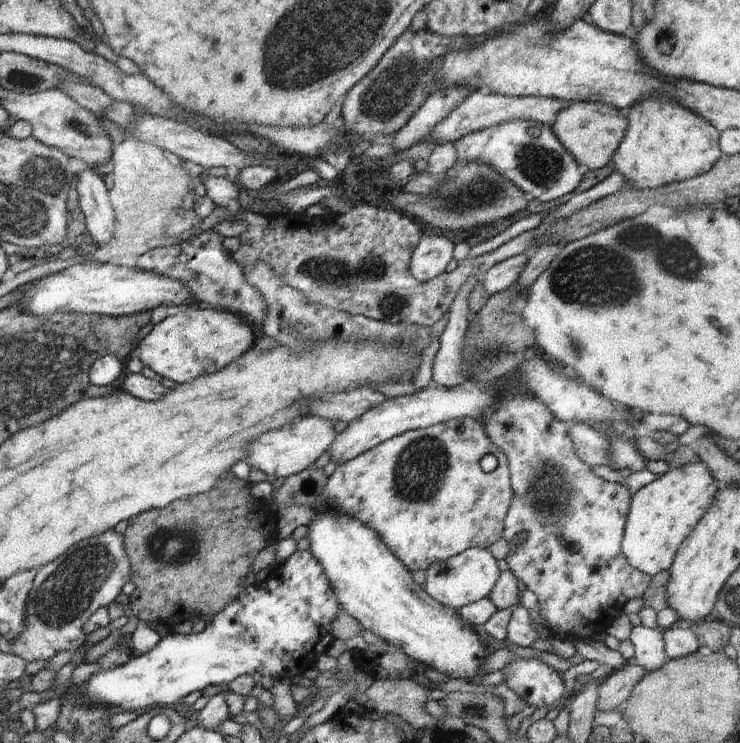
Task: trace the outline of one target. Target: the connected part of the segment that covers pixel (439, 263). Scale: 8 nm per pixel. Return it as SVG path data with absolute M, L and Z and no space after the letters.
M443 235L423 236L409 262L412 276L420 282L443 276L448 262L452 260L454 245Z

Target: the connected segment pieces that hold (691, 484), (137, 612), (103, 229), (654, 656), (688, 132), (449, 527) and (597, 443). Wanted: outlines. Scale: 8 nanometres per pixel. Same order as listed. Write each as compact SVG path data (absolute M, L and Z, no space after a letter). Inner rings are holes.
M700 460L670 469L631 496L621 551L628 562L653 577L669 570L680 543L714 502L720 486Z
M230 469L224 473L224 476L220 478L217 484L212 487L207 493L199 495L188 495L187 497L175 500L164 508L157 509L156 511L146 511L140 513L138 516L132 518L127 529L123 533L124 548L131 564L131 582L134 583L135 589L129 596L129 608L131 614L149 624L174 624L174 616L176 614L184 614L182 620L191 620L191 618L198 618L201 616L214 616L229 603L229 600L237 598L237 596L245 588L244 580L248 576L248 572L251 571L255 558L260 554L261 550L264 550L267 546L270 546L273 542L270 538L274 536L272 532L264 530L264 512L257 512L252 506L254 501L251 492L253 489L250 487L249 481L243 481L238 479Z
M89 165L78 175L76 188L86 230L91 234L93 244L103 247L113 241L115 233L115 214L108 198L109 192L102 178Z
M642 624L633 626L629 639L635 650L633 662L640 665L646 673L664 666L664 658L667 656L662 630L651 629Z
M655 95L638 101L635 105L620 112L627 118L628 126L622 142L612 155L612 162L616 166L614 172L621 174L627 182L626 189L653 189L700 176L708 172L721 157L720 131L702 117L669 98Z
M460 417L429 426L428 428L409 430L395 437L390 437L388 440L372 448L372 450L360 453L360 456L357 456L354 460L338 465L333 474L327 478L326 484L321 490L314 508L320 511L339 511L360 522L366 523L366 526L376 531L376 534L392 551L392 554L395 554L395 557L399 558L400 562L404 563L404 566L412 573L418 569L426 570L436 561L443 561L444 559L456 556L472 547L490 548L492 544L502 537L503 520L508 510L512 493L511 476L505 454L496 445L492 444L492 441L484 432L484 427L476 419L472 417ZM486 454L492 454L492 456L497 458L498 465L496 472L485 473L480 467L480 460Z
M588 424L569 425L568 434L576 454L591 468L611 466L609 445L611 442Z

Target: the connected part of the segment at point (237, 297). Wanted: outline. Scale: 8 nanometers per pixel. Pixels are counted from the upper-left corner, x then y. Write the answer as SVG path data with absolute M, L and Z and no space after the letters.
M208 229L199 235L196 234L187 242L150 249L138 257L136 267L180 280L196 297L199 306L232 311L259 332L265 315L264 299L249 282L246 282L242 267L226 251L222 245L223 240L224 237L214 229Z

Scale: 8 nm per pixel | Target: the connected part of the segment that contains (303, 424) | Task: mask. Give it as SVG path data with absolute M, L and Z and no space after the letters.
M308 415L255 438L247 446L249 454L247 463L250 466L256 466L258 470L262 470L268 476L286 478L312 466L330 448L336 435L333 419L322 418L318 415Z

